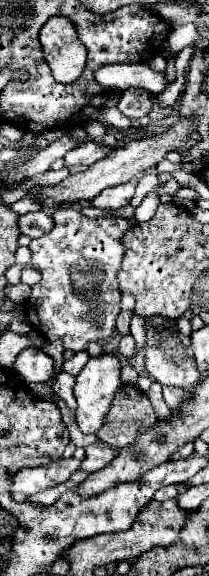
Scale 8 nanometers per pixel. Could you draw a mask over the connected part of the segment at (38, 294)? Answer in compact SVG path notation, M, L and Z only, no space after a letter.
M59 208L53 212L55 228L31 240L29 248L33 252L31 264L41 272L41 282L31 288L31 296L25 302L25 312L33 328L45 334L47 342L63 342L67 350L79 352L87 350L91 342L107 342L115 332L115 320L121 312L121 290L117 280L117 268L121 266L125 246L121 244L121 236L133 228L137 222L135 218L121 218L121 216L107 216L107 218L85 218L81 212L73 208Z

